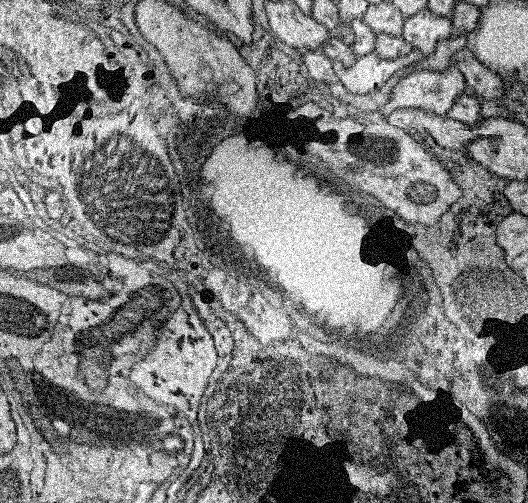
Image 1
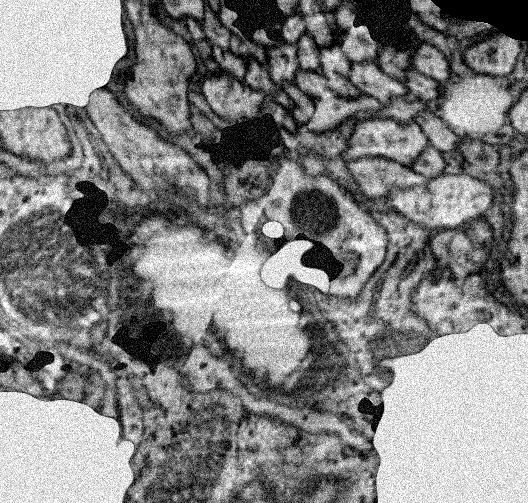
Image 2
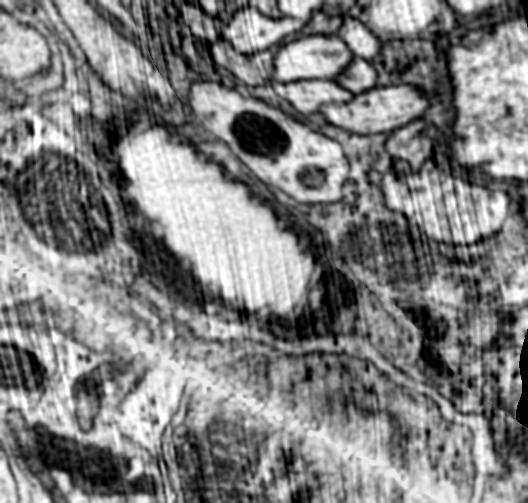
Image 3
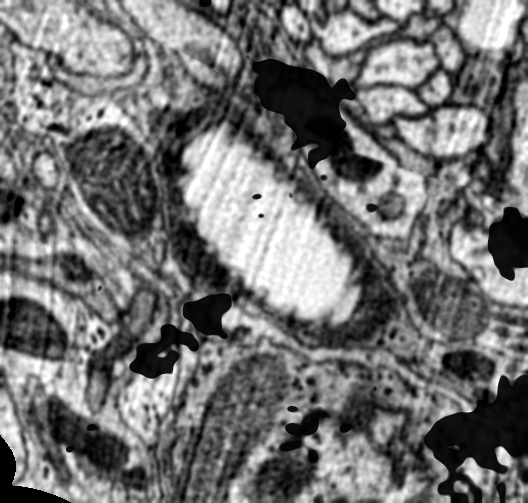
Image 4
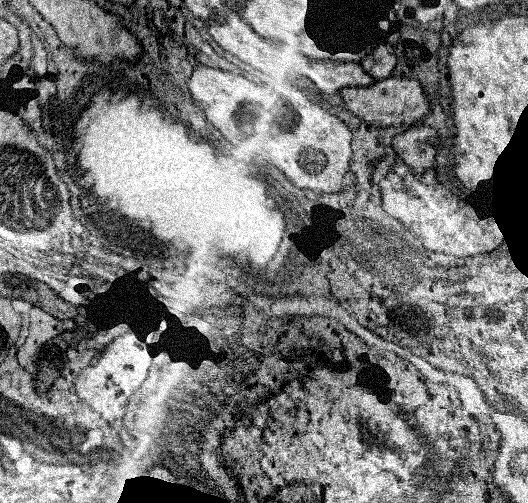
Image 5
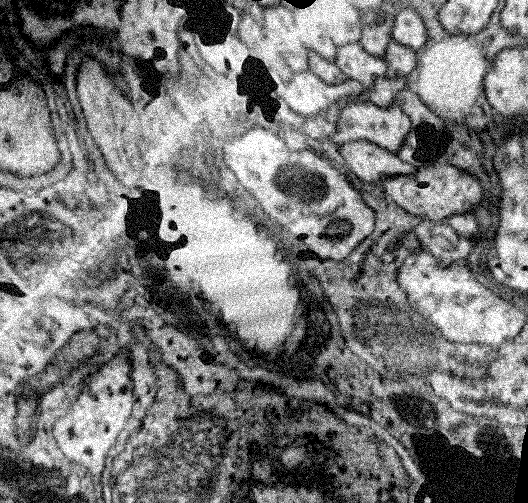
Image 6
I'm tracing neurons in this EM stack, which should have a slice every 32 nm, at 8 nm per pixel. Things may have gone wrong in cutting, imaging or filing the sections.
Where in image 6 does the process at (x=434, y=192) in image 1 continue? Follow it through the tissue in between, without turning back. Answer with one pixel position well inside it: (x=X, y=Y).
(x=296, y=185)

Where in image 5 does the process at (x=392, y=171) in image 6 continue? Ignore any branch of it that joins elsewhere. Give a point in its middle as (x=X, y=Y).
(x=330, y=77)

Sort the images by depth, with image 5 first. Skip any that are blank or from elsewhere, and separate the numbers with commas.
5, 3, 4, 2, 6, 1

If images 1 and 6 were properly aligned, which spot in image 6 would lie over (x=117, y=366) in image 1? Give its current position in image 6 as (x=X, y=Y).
(x=43, y=421)

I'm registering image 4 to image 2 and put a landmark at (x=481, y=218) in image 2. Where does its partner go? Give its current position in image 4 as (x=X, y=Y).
(x=483, y=152)

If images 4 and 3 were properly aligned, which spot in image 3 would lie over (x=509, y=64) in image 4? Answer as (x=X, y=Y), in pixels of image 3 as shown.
(x=442, y=37)

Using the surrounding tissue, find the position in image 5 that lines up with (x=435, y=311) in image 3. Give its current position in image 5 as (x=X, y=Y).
(x=424, y=307)

